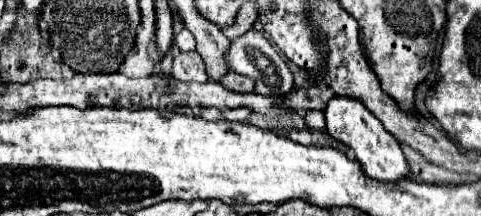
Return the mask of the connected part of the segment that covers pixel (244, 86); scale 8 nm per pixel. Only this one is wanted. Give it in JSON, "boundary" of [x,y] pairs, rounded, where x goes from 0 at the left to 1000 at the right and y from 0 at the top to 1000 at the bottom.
{"boundary":[[[476,333],[464,352],[459,389],[468,389],[468,407],[484,417],[484,426],[526,426],[530,417],[530,370],[501,352],[493,333]]]}

